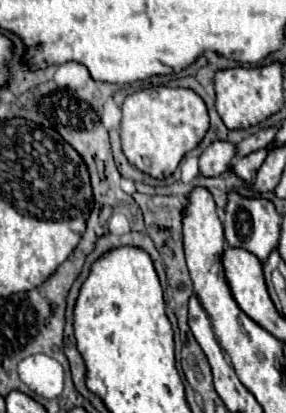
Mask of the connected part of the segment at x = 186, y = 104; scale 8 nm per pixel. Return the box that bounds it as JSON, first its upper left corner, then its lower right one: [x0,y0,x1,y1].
[120,88,208,178]

